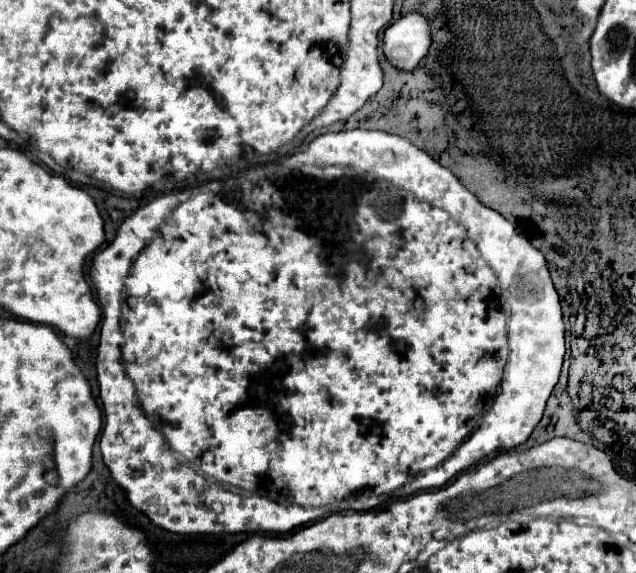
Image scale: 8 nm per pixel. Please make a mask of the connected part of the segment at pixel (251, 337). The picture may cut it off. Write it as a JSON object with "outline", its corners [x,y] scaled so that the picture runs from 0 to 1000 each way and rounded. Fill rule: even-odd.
{"outline":[[[527,211],[527,215],[520,215],[520,218],[511,218],[511,223],[513,223],[513,230],[511,230],[511,236],[502,236],[502,239],[495,239],[495,243],[492,243],[492,246],[484,246],[484,248],[483,248],[483,246],[478,246],[478,248],[476,248],[476,250],[475,250],[475,251],[473,251],[473,257],[467,257],[467,236],[464,236],[464,239],[461,239],[461,243],[458,243],[458,253],[465,253],[465,257],[462,257],[462,258],[456,258],[456,257],[454,257],[454,255],[453,255],[453,253],[454,253],[454,251],[451,251],[451,253],[448,253],[448,257],[442,257],[442,264],[439,264],[439,274],[436,274],[436,277],[432,277],[432,281],[426,281],[426,284],[420,284],[420,286],[410,286],[410,288],[398,288],[398,291],[396,291],[396,293],[393,293],[393,291],[388,291],[388,295],[390,295],[390,293],[392,293],[392,295],[390,295],[390,297],[387,297],[387,298],[385,298],[385,300],[384,300],[384,302],[382,302],[382,297],[379,297],[379,295],[377,295],[377,300],[374,300],[374,302],[373,302],[373,304],[371,304],[371,305],[368,305],[368,307],[366,307],[366,305],[362,305],[362,307],[360,307],[360,309],[355,309],[355,311],[352,311],[352,309],[351,309],[351,312],[338,312],[338,314],[332,314],[332,316],[325,316],[325,318],[321,318],[321,319],[318,319],[318,321],[313,321],[313,323],[308,323],[308,325],[303,325],[303,326],[296,326],[296,328],[289,328],[289,330],[285,330],[285,333],[266,333],[266,337],[250,337],[250,340],[244,340],[244,344],[241,344],[241,347],[237,347],[237,351],[231,351],[231,358],[228,358],[228,361],[219,361],[219,365],[215,365],[215,368],[212,368],[212,372],[206,372],[206,375],[203,375],[203,379],[200,379],[200,382],[197,382],[197,386],[193,386],[193,389],[190,389],[190,393],[187,393],[187,400],[184,400],[184,410],[181,410],[181,417],[178,417],[178,424],[171,424],[171,428],[168,428],[168,431],[165,431],[165,435],[162,435],[162,438],[156,438],[156,442],[153,442],[153,445],[149,445],[149,449],[146,449],[146,455],[143,455],[143,466],[140,466],[140,480],[143,480],[143,490],[146,490],[146,501],[149,501],[149,508],[153,508],[153,518],[156,518],[156,529],[159,529],[159,539],[162,539],[162,564],[159,564],[159,588],[156,588],[156,606],[153,606],[153,627],[149,627],[149,637],[153,637],[153,665],[156,665],[156,675],[159,675],[159,700],[162,700],[162,714],[165,714],[165,745],[162,745],[162,756],[159,756],[159,787],[162,787],[162,805],[165,805],[165,812],[168,812],[168,815],[171,815],[171,825],[175,825],[175,832],[178,832],[178,839],[181,839],[181,843],[184,843],[184,846],[187,846],[187,850],[190,850],[190,853],[193,853],[193,857],[197,857],[197,867],[200,867],[200,874],[203,874],[203,878],[206,878],[206,881],[209,881],[209,885],[212,885],[212,888],[215,888],[215,892],[222,892],[222,895],[228,895],[228,899],[231,899],[231,902],[234,902],[234,906],[237,906],[237,913],[244,913],[244,916],[250,916],[250,920],[253,920],[253,923],[259,923],[259,927],[266,927],[266,928],[272,928],[272,930],[281,930],[281,932],[288,932],[288,934],[351,934],[351,930],[360,930],[360,934],[369,934],[369,930],[429,930],[429,934],[442,934],[442,930],[454,930],[454,927],[458,927],[458,923],[464,923],[464,920],[470,920],[470,916],[476,916],[476,913],[486,913],[486,909],[492,909],[492,906],[505,906],[505,902],[511,902],[511,899],[517,899],[517,895],[520,895],[520,892],[524,892],[524,895],[530,895],[530,892],[539,892],[539,878],[533,878],[533,881],[524,881],[524,885],[520,885],[520,881],[517,881],[517,878],[530,878],[530,874],[536,874],[536,871],[539,871],[539,867],[546,867],[546,864],[552,864],[552,860],[558,860],[558,857],[582,857],[582,864],[612,864],[612,860],[618,860],[618,857],[624,857],[624,853],[631,853],[631,852],[632,852],[632,850],[635,850],[635,848],[637,848],[637,846],[638,846],[638,845],[642,845],[642,843],[643,843],[643,841],[645,841],[645,838],[646,838],[646,834],[648,834],[648,832],[649,832],[649,829],[656,829],[656,827],[660,827],[660,825],[665,825],[665,824],[670,824],[670,822],[671,822],[671,825],[665,825],[665,832],[662,832],[662,829],[659,829],[659,832],[656,832],[656,836],[653,836],[653,839],[656,839],[656,853],[653,853],[653,857],[656,857],[656,859],[653,859],[653,860],[649,860],[649,862],[654,862],[654,860],[657,860],[657,859],[660,859],[660,857],[662,857],[662,853],[690,853],[690,850],[697,850],[697,846],[703,846],[703,843],[706,843],[706,839],[709,839],[709,836],[712,836],[712,832],[719,832],[719,829],[722,829],[722,825],[728,825],[728,822],[734,822],[734,818],[741,818],[741,815],[744,815],[744,812],[750,812],[750,808],[753,808],[753,805],[759,805],[759,801],[763,801],[763,798],[769,798],[769,794],[772,794],[772,791],[775,791],[775,794],[778,794],[778,791],[788,791],[788,787],[803,787],[803,784],[807,784],[807,780],[813,780],[813,777],[819,777],[819,773],[825,773],[825,770],[829,770],[829,766],[832,766],[832,759],[835,759],[835,756],[838,756],[838,749],[841,749],[841,742],[844,742],[844,738],[847,738],[847,735],[851,735],[851,724],[854,724],[854,714],[857,714],[857,703],[860,703],[860,696],[863,696],[863,689],[866,689],[866,682],[869,682],[869,675],[873,675],[873,668],[876,668],[876,661],[879,661],[879,651],[882,651],[882,637],[885,637],[885,620],[888,620],[888,592],[885,592],[885,581],[888,581],[888,567],[885,567],[885,560],[882,560],[882,532],[879,532],[879,515],[876,515],[876,508],[873,508],[873,501],[869,501],[869,490],[866,490],[866,483],[863,483],[863,473],[860,473],[860,459],[857,459],[857,449],[854,449],[854,442],[851,442],[851,438],[844,438],[844,435],[841,435],[841,431],[838,431],[838,428],[835,428],[835,424],[832,424],[832,421],[829,421],[829,417],[825,417],[825,414],[822,414],[822,410],[816,410],[816,407],[813,407],[813,403],[810,403],[810,396],[807,396],[807,393],[803,393],[803,389],[800,389],[800,386],[797,386],[797,382],[794,382],[794,379],[788,379],[788,375],[785,375],[785,372],[778,372],[778,368],[775,368],[775,365],[766,365],[766,361],[763,361],[763,358],[756,358],[756,354],[753,354],[753,351],[750,351],[750,344],[747,344],[747,340],[744,340],[744,337],[737,337],[737,333],[734,333],[734,330],[731,330],[731,326],[728,326],[728,323],[725,323],[725,316],[722,316],[722,312],[719,312],[719,309],[715,309],[715,305],[712,305],[712,302],[709,302],[709,298],[706,298],[706,295],[703,295],[703,291],[697,291],[697,288],[690,288],[690,284],[687,284],[687,281],[681,281],[681,277],[678,277],[678,274],[675,274],[675,271],[671,271],[671,267],[668,267],[668,264],[662,264],[662,260],[659,260],[659,257],[653,257],[653,253],[646,253],[646,250],[643,250],[643,246],[640,246],[640,243],[634,243],[634,239],[627,239],[627,236],[612,236],[612,232],[602,232],[602,229],[596,229],[596,225],[574,225],[574,227],[585,227],[585,229],[568,229],[568,225],[539,225],[539,215],[542,215],[542,211]],[[374,307],[379,307],[379,319],[373,319],[373,316],[371,316],[371,312],[373,312],[373,309],[374,309]],[[520,379],[524,379],[524,382],[542,382],[542,389],[546,389],[546,396],[536,396],[536,407],[533,407],[533,417],[524,417],[524,414],[517,414],[517,407],[520,407],[520,403],[517,403],[517,400],[514,400],[514,396],[517,396],[517,389],[520,389],[520,386],[517,386],[517,382],[520,382]],[[225,717],[228,717],[228,721],[231,721],[231,724],[237,724],[237,728],[241,728],[241,738],[244,738],[244,742],[247,742],[247,749],[250,749],[250,752],[253,752],[253,756],[256,756],[256,759],[259,759],[259,763],[256,763],[256,759],[253,759],[253,756],[250,756],[250,752],[247,752],[247,749],[244,749],[244,742],[241,742],[241,738],[237,738],[237,735],[234,735],[234,731],[231,731],[231,724],[228,724],[228,721],[225,721]],[[259,766],[263,766],[263,770],[266,770],[266,777],[269,777],[269,784],[272,784],[272,787],[278,787],[278,791],[281,791],[281,794],[288,794],[288,798],[291,798],[291,801],[294,801],[294,805],[297,805],[297,808],[303,808],[303,812],[310,812],[310,815],[313,815],[313,818],[316,818],[316,822],[319,822],[319,825],[321,825],[321,827],[322,827],[322,829],[324,829],[324,831],[332,831],[332,832],[335,832],[335,834],[338,834],[338,836],[340,836],[340,838],[341,838],[341,839],[344,839],[344,841],[347,841],[347,843],[352,843],[352,845],[358,845],[358,846],[362,846],[362,848],[363,848],[363,850],[365,850],[365,853],[366,853],[366,855],[368,855],[368,857],[369,857],[369,859],[373,859],[373,860],[376,860],[376,862],[377,862],[377,864],[373,864],[373,860],[363,860],[363,857],[354,857],[354,853],[341,853],[341,846],[338,846],[338,843],[329,843],[329,839],[322,839],[322,836],[319,836],[319,832],[316,832],[316,829],[310,829],[310,825],[307,825],[307,822],[303,822],[303,818],[300,818],[300,815],[294,815],[294,812],[285,812],[285,808],[278,808],[278,805],[275,805],[275,798],[272,798],[272,791],[269,791],[269,784],[266,784],[266,777],[263,777],[263,770],[259,770]]]}

